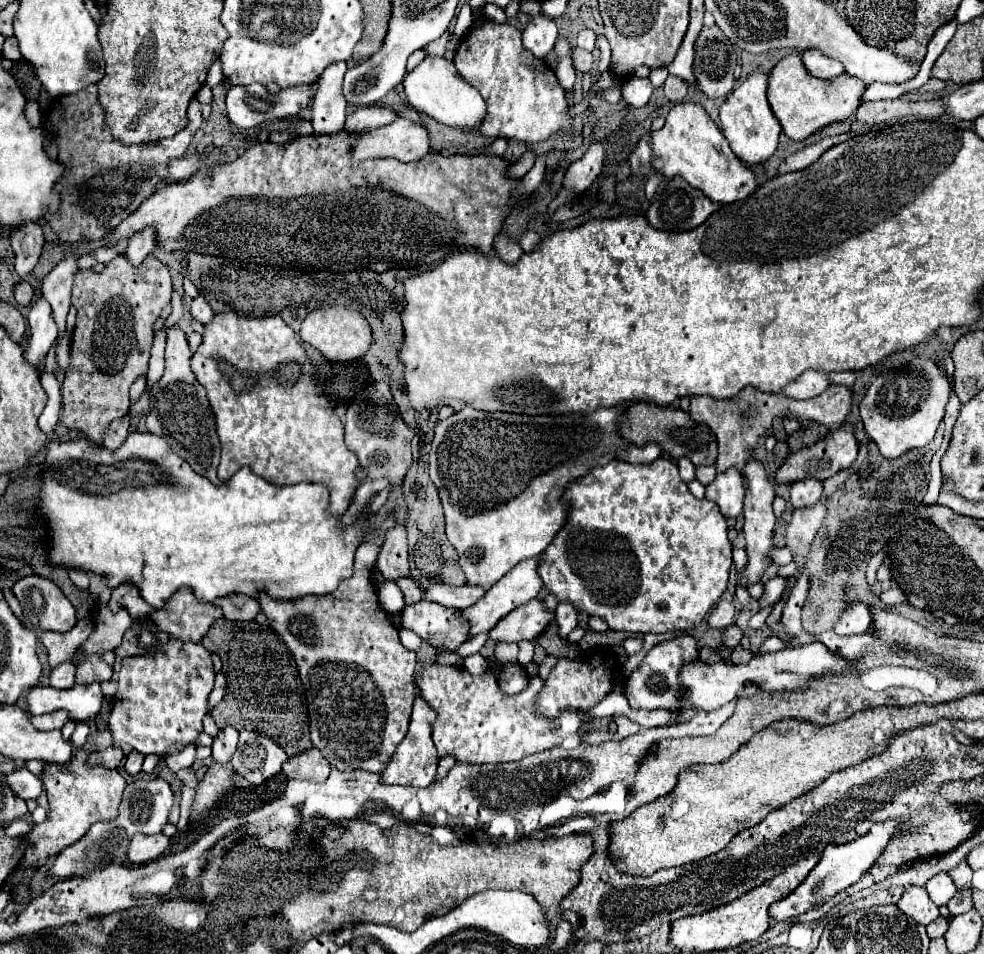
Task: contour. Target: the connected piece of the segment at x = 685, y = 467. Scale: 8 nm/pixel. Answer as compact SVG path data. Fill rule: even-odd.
M681 458L679 462L677 462L677 466L679 466L679 474L681 474L681 480L683 482L691 482L691 480L695 480L695 466L691 464L691 460L687 460L687 458Z

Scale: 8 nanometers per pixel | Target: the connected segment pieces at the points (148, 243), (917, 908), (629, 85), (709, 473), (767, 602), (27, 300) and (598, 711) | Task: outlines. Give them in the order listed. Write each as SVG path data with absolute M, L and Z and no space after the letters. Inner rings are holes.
M141 230L141 232L133 234L133 238L127 240L127 248L123 254L133 266L139 266L151 254L153 248L155 248L153 230Z
M909 886L905 890L905 894L901 896L901 900L897 902L897 908L913 918L917 924L929 926L931 922L935 922L939 918L939 910L937 906L933 906L933 902L927 898L925 890L919 886Z
M629 78L625 86L621 88L621 94L629 106L635 106L635 108L645 106L653 94L651 80L649 78Z
M699 466L697 468L697 480L703 484L703 486L707 486L709 482L713 482L713 478L717 478L717 468L715 466Z
M781 576L771 578L771 580L765 584L765 594L763 594L763 600L759 602L761 608L775 604L775 602L781 598L781 594L785 592L785 588L787 588L787 578L781 578Z
M19 282L17 288L15 288L15 302L19 306L29 306L33 300L33 286L29 282Z
M617 684L615 690L613 690L613 694L611 694L609 698L605 698L605 702L597 704L597 706L591 710L591 716L595 716L595 718L615 716L615 714L627 716L629 712L631 712L631 706L629 706L627 700L623 698L623 690L621 690L621 686Z

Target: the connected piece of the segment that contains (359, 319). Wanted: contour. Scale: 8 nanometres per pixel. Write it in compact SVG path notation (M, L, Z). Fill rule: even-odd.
M327 306L307 314L307 318L301 324L301 340L317 348L329 360L349 362L349 360L363 358L365 352L369 350L371 328L359 312L349 310L345 306Z

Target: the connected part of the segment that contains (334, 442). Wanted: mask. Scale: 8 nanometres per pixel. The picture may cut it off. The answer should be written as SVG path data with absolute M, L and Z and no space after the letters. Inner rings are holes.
M221 312L213 318L211 324L205 326L205 334L203 334L203 344L199 346L199 350L193 354L191 358L191 370L195 372L197 380L201 386L207 388L209 394L209 404L211 410L215 414L215 430L221 442L221 464L217 468L217 476L221 480L231 478L231 474L235 470L239 470L241 466L249 466L257 476L265 478L267 482L275 484L275 486L289 486L289 484L299 484L299 482L321 482L327 486L329 490L329 514L333 516L343 516L357 492L357 456L353 452L347 450L345 442L343 442L343 422L339 420L339 416L335 414L335 408L329 406L329 394L321 392L321 386L317 386L313 382L313 364L307 360L305 350L301 346L301 342L295 338L295 332L279 318L279 316L271 316L271 318L243 318L237 316L235 312Z

